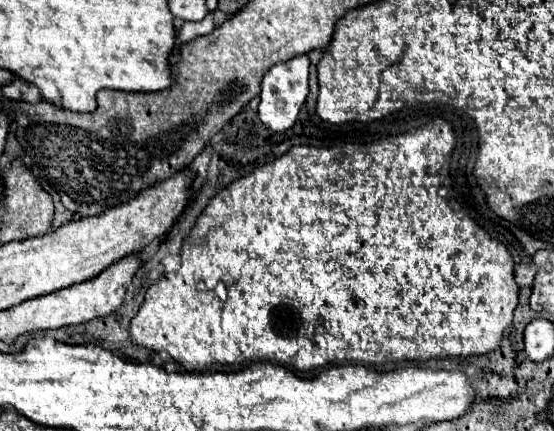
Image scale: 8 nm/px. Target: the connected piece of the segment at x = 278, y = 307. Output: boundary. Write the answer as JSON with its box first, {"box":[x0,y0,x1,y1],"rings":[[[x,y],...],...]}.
{"box":[131,118,519,372],"rings":[[[443,118],[419,126],[411,132],[389,136],[371,144],[345,144],[345,146],[293,146],[277,160],[255,168],[251,174],[231,182],[219,194],[215,194],[207,208],[197,218],[189,236],[181,246],[181,268],[175,274],[163,274],[149,286],[145,300],[131,320],[131,342],[153,352],[167,352],[183,368],[211,368],[213,364],[235,362],[275,362],[295,372],[311,372],[327,364],[363,364],[385,366],[397,362],[425,362],[431,358],[451,358],[461,354],[481,356],[501,346],[503,332],[511,326],[513,310],[517,306],[519,288],[513,280],[513,258],[493,240],[483,228],[479,228],[465,210],[451,200],[447,168],[451,150],[455,146],[453,128]]]}

